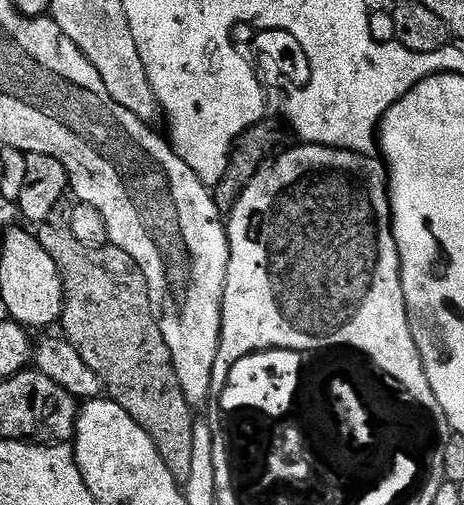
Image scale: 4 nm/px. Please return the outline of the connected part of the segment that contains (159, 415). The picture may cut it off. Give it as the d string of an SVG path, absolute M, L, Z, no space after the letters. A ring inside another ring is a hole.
M64 227L64 229L48 229L45 233L41 232L39 238L42 247L54 259L54 263L60 272L60 282L63 284L64 310L60 313L59 319L59 324L61 326L64 325L63 336L72 344L74 351L78 351L78 355L82 355L82 359L86 361L86 367L90 367L90 371L94 371L100 376L101 382L106 386L107 396L119 403L150 435L150 439L154 439L154 447L158 447L160 458L166 463L166 467L170 467L170 475L174 475L174 479L178 482L187 481L190 475L190 462L194 459L194 420L192 421L194 409L193 406L188 404L182 387L178 383L178 375L172 366L172 356L160 334L160 327L157 318L154 316L152 300L148 298L148 284L144 282L139 265L136 264L134 259L130 259L130 255L126 255L126 251L121 249L115 247L104 249L105 247L93 247L82 244L72 233L71 228L68 227Z

